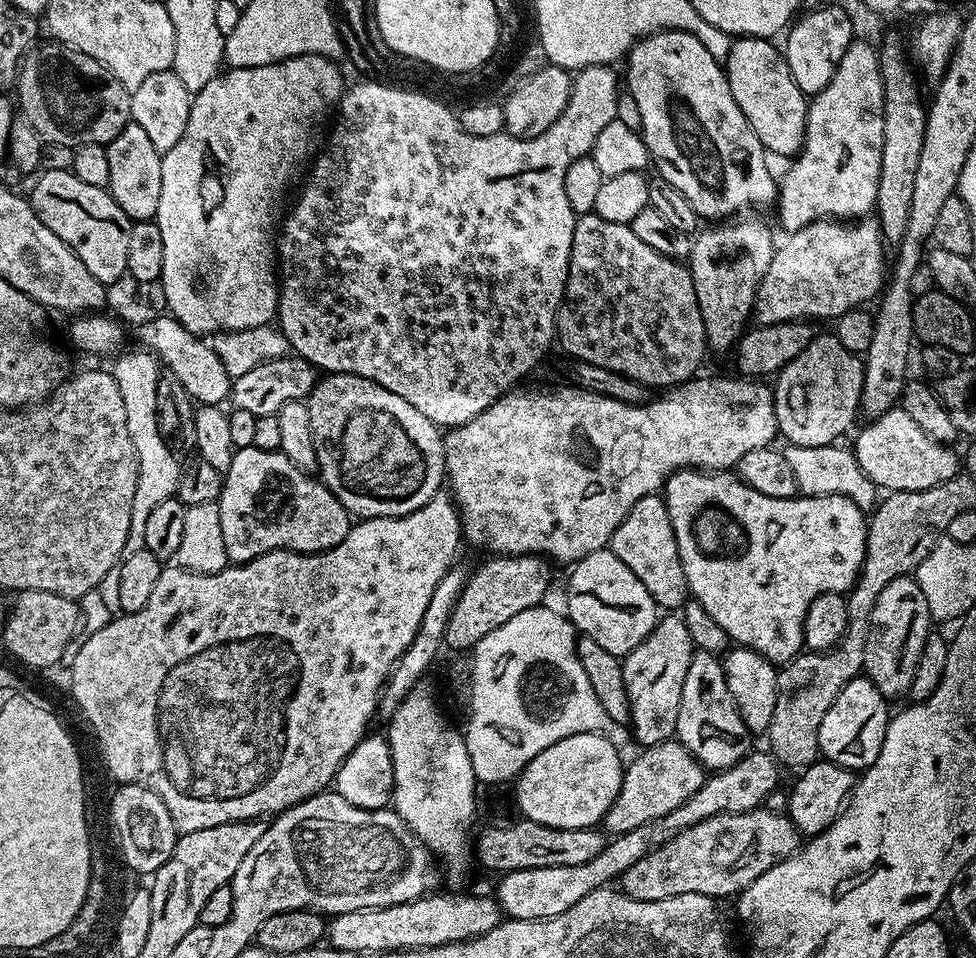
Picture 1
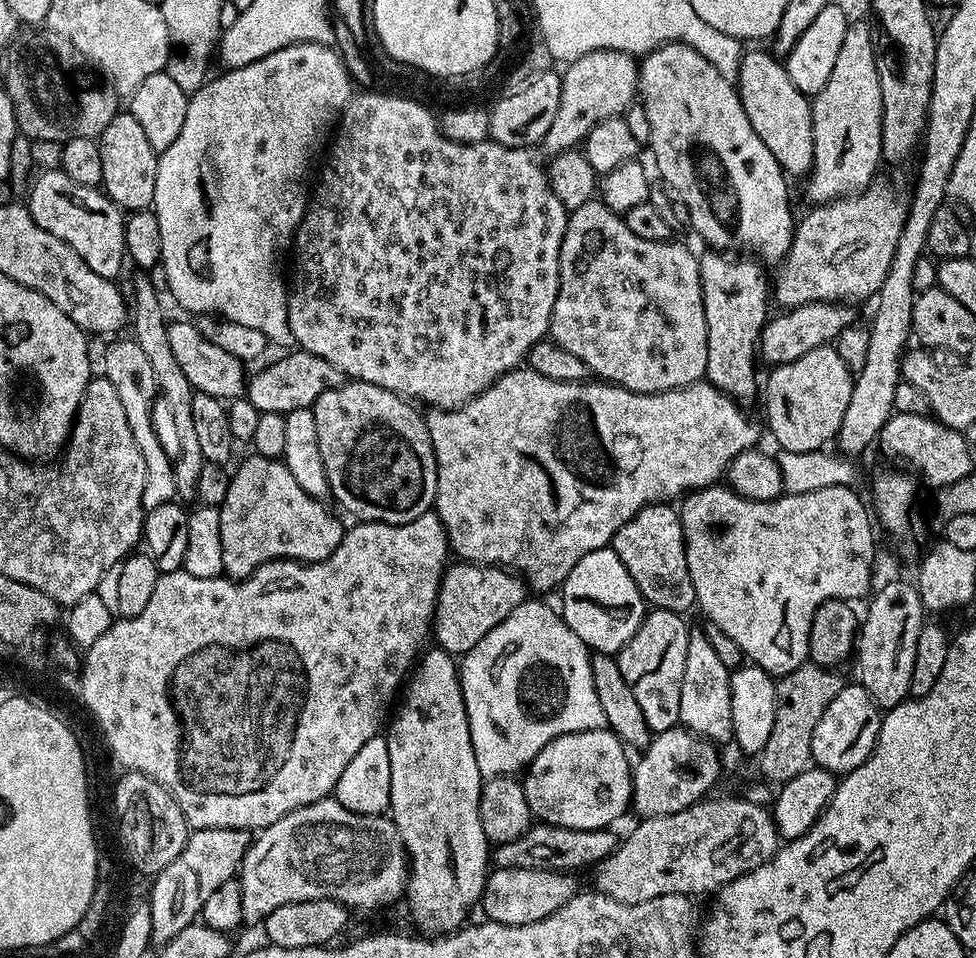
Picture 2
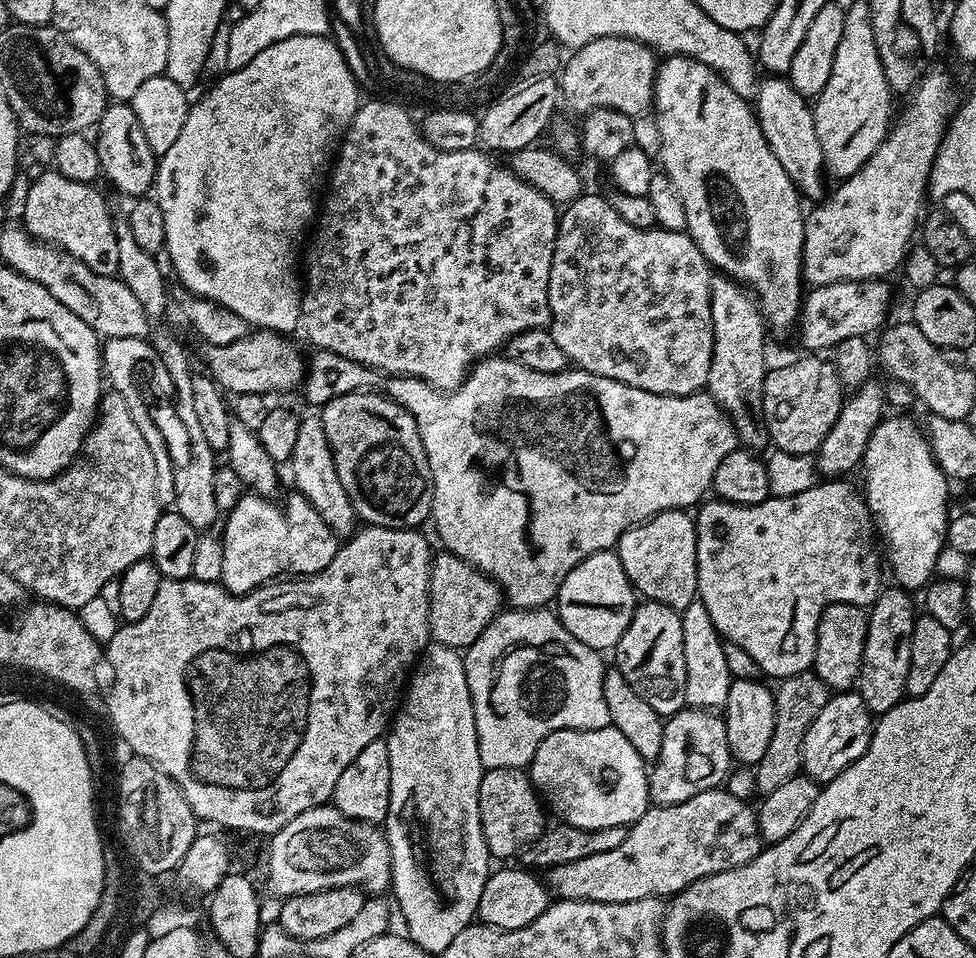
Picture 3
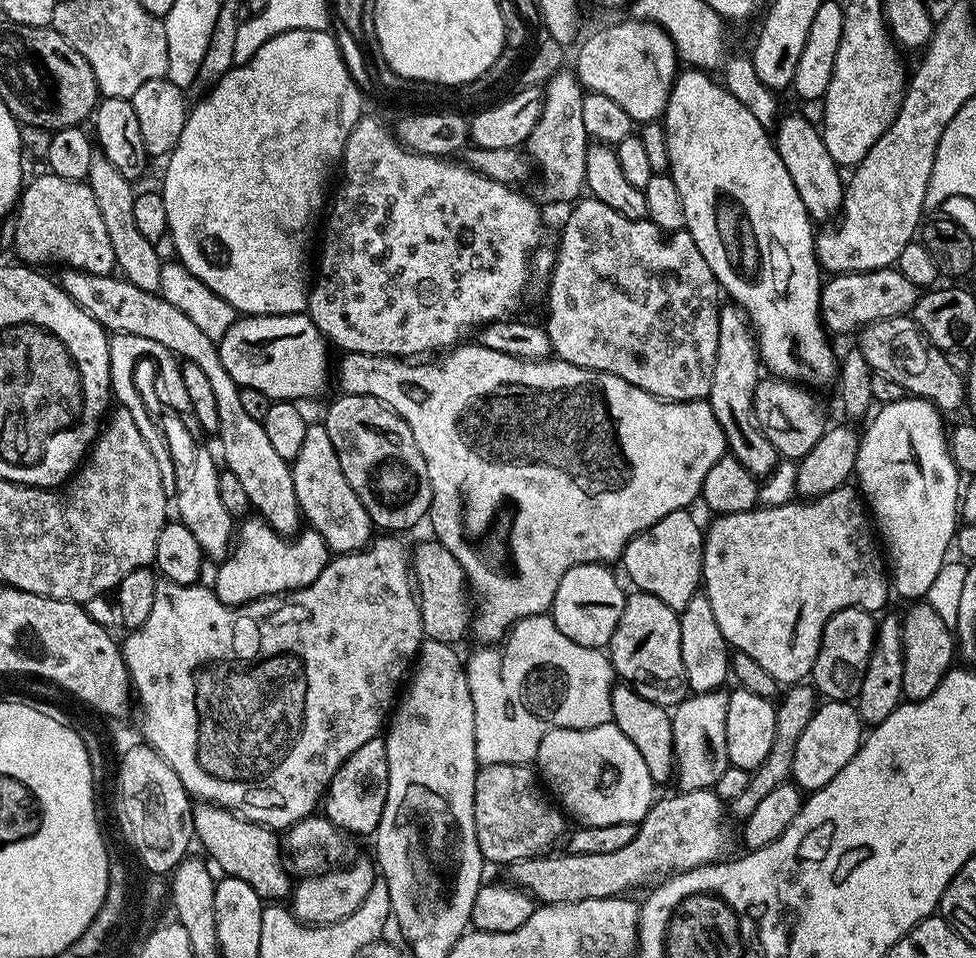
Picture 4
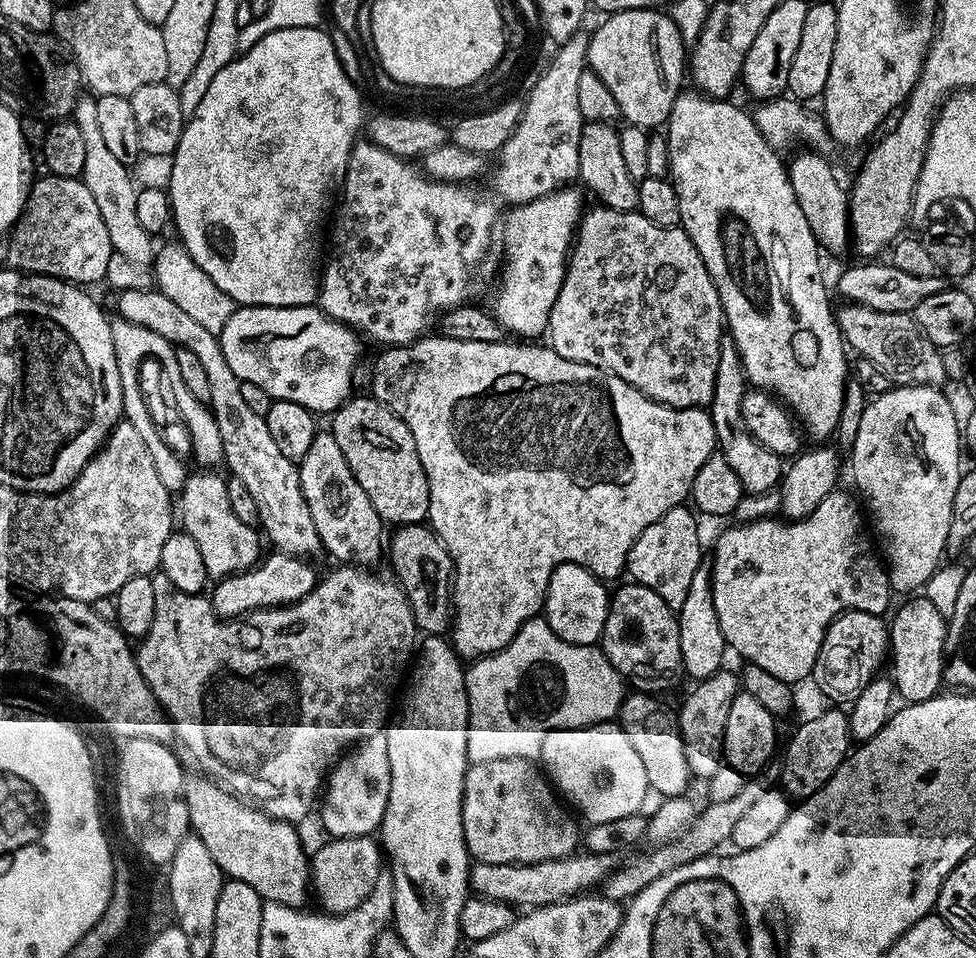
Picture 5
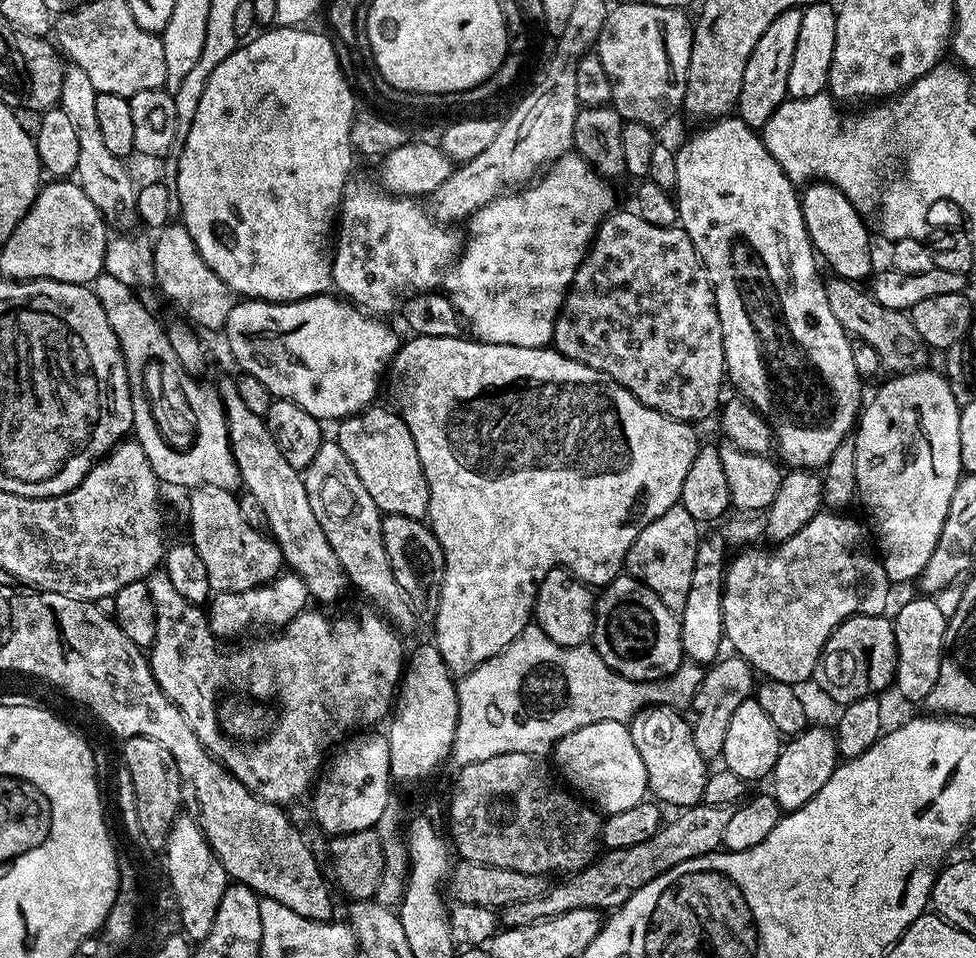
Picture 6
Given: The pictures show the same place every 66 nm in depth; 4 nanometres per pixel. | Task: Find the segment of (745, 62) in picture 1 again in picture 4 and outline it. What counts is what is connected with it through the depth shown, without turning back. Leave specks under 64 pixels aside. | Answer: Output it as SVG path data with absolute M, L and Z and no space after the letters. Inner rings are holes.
M783 115L779 117L775 128L774 143L782 158L782 166L786 166L786 171L798 190L798 198L802 198L802 206L806 206L808 216L813 222L835 221L844 207L846 180L843 175L840 177L841 165L836 164L834 158L830 158L830 150L826 150L821 129L817 125L815 128L804 116Z

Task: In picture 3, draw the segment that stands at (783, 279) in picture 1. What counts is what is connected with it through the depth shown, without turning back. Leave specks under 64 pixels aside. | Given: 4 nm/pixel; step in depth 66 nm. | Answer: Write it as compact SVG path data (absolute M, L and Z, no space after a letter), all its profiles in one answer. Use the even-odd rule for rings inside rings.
M939 66L933 67L931 70L925 72L924 77L912 89L910 95L907 97L908 105L904 109L899 109L898 115L895 117L894 123L889 127L888 136L878 146L878 150L874 150L874 154L870 154L870 158L865 164L860 167L858 171L849 176L843 177L839 181L840 184L836 189L829 191L824 199L815 205L816 208L811 213L810 211L804 218L804 249L802 250L802 266L804 267L802 276L809 285L815 286L817 284L833 284L834 282L846 282L847 280L878 280L881 278L891 277L891 272L901 267L904 263L905 256L908 255L910 245L913 243L914 237L918 232L918 225L922 220L922 211L920 207L924 204L924 196L926 200L926 193L928 192L928 179L932 173L932 167L936 161L936 155L940 149L940 143L944 140L944 134L948 131L948 125L957 109L958 99L952 93L952 80L943 72Z

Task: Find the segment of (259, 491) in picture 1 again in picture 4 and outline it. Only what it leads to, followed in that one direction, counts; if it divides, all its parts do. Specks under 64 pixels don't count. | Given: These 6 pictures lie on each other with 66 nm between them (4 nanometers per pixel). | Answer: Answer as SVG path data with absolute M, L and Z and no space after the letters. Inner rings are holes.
M244 518L227 556L219 561L215 593L229 608L238 608L267 596L309 588L328 564L330 553L322 534L311 530L291 536L279 536L265 520Z

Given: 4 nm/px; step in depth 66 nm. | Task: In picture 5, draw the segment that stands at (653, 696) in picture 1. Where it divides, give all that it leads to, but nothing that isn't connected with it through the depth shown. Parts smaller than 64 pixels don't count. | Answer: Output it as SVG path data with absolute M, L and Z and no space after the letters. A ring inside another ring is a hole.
M627 582L611 593L608 601L606 626L598 641L607 658L621 677L633 676L636 680L645 680L643 691L648 694L660 694L663 688L672 688L676 679L684 672L684 663L678 642L677 613L646 586Z

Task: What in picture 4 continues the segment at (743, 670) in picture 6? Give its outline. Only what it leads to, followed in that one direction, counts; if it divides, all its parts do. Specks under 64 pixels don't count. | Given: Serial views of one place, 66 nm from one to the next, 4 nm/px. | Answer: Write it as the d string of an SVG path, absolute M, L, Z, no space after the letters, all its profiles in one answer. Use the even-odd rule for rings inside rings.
M717 690L714 692L697 692L687 696L681 704L675 705L672 712L672 733L674 734L674 758L676 759L676 767L674 769L675 783L680 783L679 787L686 791L702 790L703 788L715 789L716 783L722 776L723 772L729 767L728 755L726 754L726 706L728 705L728 692Z

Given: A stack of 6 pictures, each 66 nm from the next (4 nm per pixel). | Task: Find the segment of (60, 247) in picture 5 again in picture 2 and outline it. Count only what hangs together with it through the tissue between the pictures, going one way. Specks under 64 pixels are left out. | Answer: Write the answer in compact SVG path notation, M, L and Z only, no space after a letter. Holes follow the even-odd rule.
M59 170L41 171L31 181L26 196L26 207L42 230L62 238L94 274L115 281L120 267L126 264L124 251L125 213L100 188L82 186Z

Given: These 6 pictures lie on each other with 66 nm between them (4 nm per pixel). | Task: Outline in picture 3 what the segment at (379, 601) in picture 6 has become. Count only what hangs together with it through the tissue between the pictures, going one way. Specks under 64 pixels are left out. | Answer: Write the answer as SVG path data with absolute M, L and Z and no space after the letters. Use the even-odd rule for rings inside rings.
M313 414L308 417L305 415L301 419L298 426L298 438L294 441L294 452L290 461L291 468L292 480L296 483L295 491L307 498L310 506L314 506L314 510L318 510L318 518L322 518L322 522L326 522L326 526L330 526L330 530L337 538L347 538L357 531L358 517L346 490L342 490L342 482L338 482L338 470L334 466L330 444L326 442L326 432L319 415Z

